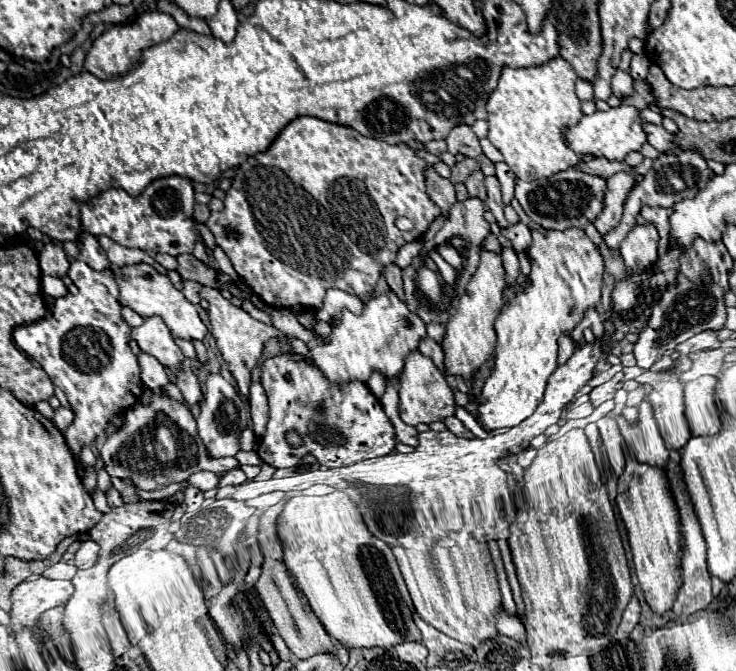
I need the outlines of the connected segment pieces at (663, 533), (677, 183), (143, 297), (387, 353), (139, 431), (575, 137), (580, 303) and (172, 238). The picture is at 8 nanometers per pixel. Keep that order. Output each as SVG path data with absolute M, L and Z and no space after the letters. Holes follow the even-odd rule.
M625 447L625 471L619 477L615 501L629 533L635 573L645 601L657 615L661 615L671 609L673 593L677 593L677 533L681 533L679 509L671 495L665 471L639 463Z
M685 151L681 155L661 155L653 161L651 171L643 177L643 181L629 193L627 203L625 203L625 213L621 223L609 231L603 239L611 249L617 249L619 243L625 239L625 235L633 229L635 225L635 217L639 215L641 207L649 203L649 207L673 207L677 201L695 197L697 191L701 191L705 187L705 183L709 181L709 177L713 177L713 173L707 169L705 159L697 153L697 151Z
M141 263L141 265L125 265L121 269L115 269L115 281L117 281L117 287L119 287L121 305L133 309L141 317L151 317L151 315L163 317L163 321L171 329L173 337L183 337L183 339L189 339L189 341L205 337L207 327L199 319L197 305L189 303L185 299L185 295L173 287L169 277L159 273L155 267L145 265L145 263Z
M393 291L371 297L361 315L345 309L341 321L333 327L329 343L317 343L317 337L313 337L313 333L305 329L289 309L273 309L271 317L273 325L279 331L291 337L295 335L309 345L309 357L315 359L315 367L319 367L323 375L333 383L345 383L353 379L367 381L373 371L379 371L389 379L399 377L403 371L405 355L409 351L415 351L419 341L427 335L427 325L423 323L423 319L417 313L409 311L407 303L399 299Z
M153 393L151 403L145 407L141 403L133 405L125 413L127 425L117 429L107 437L99 465L107 465L113 477L131 479L135 487L145 491L155 491L167 487L169 483L183 481L197 471L229 471L237 467L235 457L209 457L205 445L197 433L197 421L185 403L179 403L163 393ZM147 441L151 447L147 447Z
M619 105L611 107L609 111L595 111L593 115L583 115L583 119L569 127L565 133L567 145L579 153L579 155L591 155L591 157L603 157L609 161L623 161L627 153L641 151L641 145L647 141L647 135L641 129L639 109Z
M531 229L531 245L527 249L531 273L501 309L495 331L495 369L485 381L479 397L479 421L483 429L515 427L527 419L541 403L547 379L557 369L559 337L571 333L583 319L585 309L601 301L605 263L599 247L583 229L537 231Z
M183 177L155 179L139 197L131 197L125 189L107 189L97 197L81 205L81 225L95 237L107 235L125 247L137 247L151 257L157 253L169 253L173 257L181 253L193 253L197 241L193 221L193 185Z

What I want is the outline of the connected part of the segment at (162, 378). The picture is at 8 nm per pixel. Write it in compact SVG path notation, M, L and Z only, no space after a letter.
M139 353L139 367L141 367L141 381L147 389L163 391L163 387L169 383L165 367L155 357L149 357L149 353Z

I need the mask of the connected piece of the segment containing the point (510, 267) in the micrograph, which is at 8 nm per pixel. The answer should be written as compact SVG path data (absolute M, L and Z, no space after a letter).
M503 247L501 257L503 257L503 267L507 271L507 285L513 285L519 277L519 259L511 247Z

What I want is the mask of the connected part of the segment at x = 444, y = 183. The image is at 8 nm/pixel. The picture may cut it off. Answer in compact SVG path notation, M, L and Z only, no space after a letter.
M429 167L429 171L427 171L427 191L429 191L429 197L439 205L439 209L441 209L443 215L457 201L455 199L455 187L453 187L453 183L449 179L439 177L433 167Z

